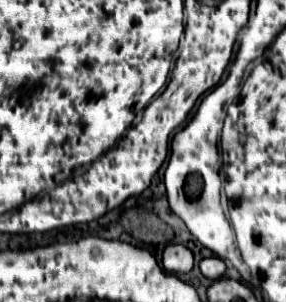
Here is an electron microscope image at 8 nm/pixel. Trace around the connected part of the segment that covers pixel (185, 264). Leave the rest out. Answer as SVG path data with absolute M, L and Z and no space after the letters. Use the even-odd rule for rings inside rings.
M167 245L163 251L163 267L169 273L189 273L193 261L193 253L185 245Z

